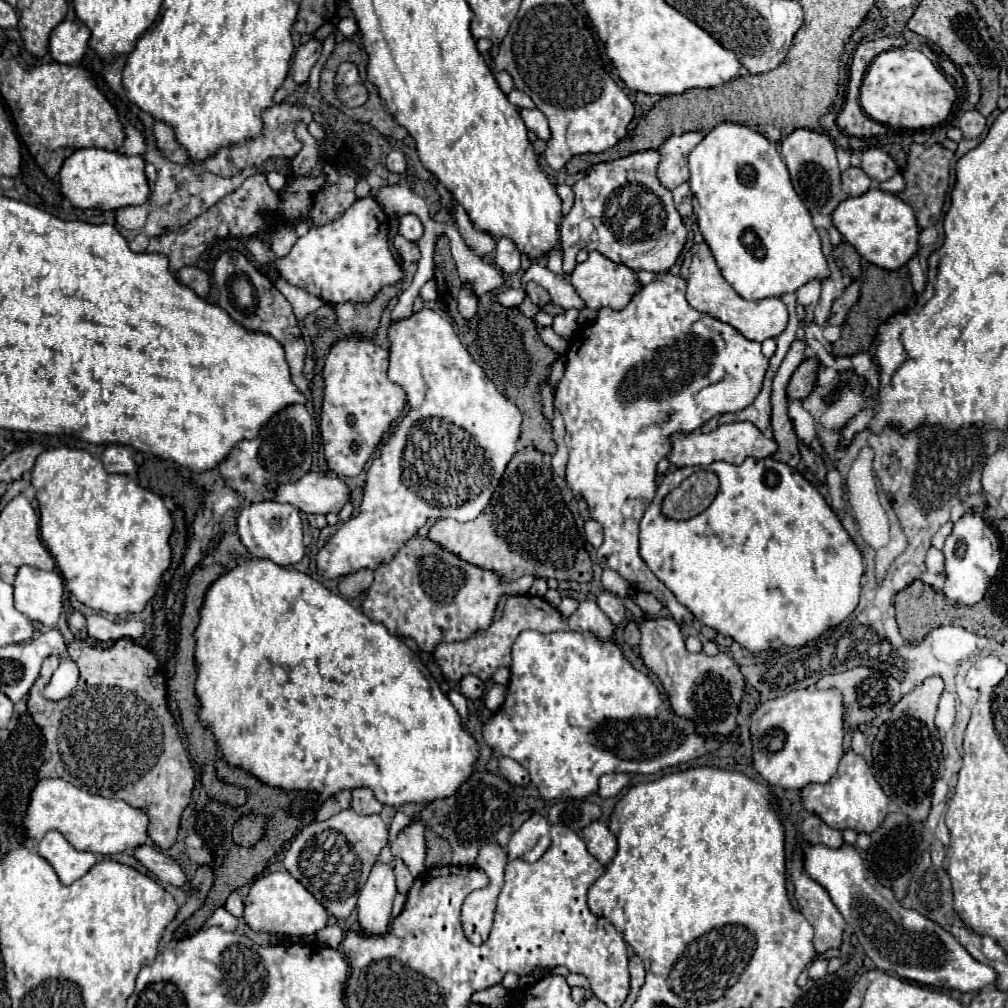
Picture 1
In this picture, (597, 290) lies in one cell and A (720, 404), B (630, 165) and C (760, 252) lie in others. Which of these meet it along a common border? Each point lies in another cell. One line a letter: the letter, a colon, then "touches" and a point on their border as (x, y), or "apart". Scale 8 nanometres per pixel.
A: touches (624, 305)
B: touches (611, 260)
C: apart

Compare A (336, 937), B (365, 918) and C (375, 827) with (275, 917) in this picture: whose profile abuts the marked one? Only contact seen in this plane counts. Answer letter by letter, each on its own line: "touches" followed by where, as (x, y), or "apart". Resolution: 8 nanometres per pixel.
A: touches (321, 928)
B: apart
C: touches (309, 891)

